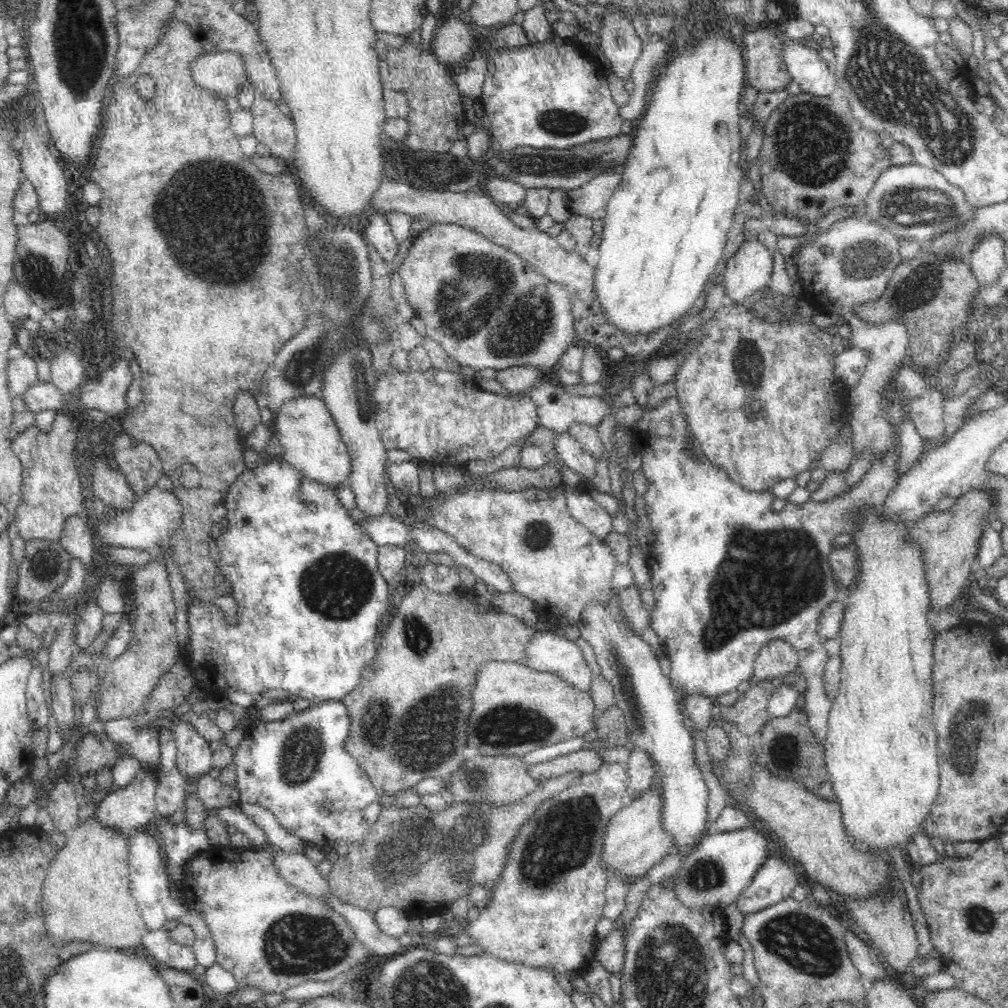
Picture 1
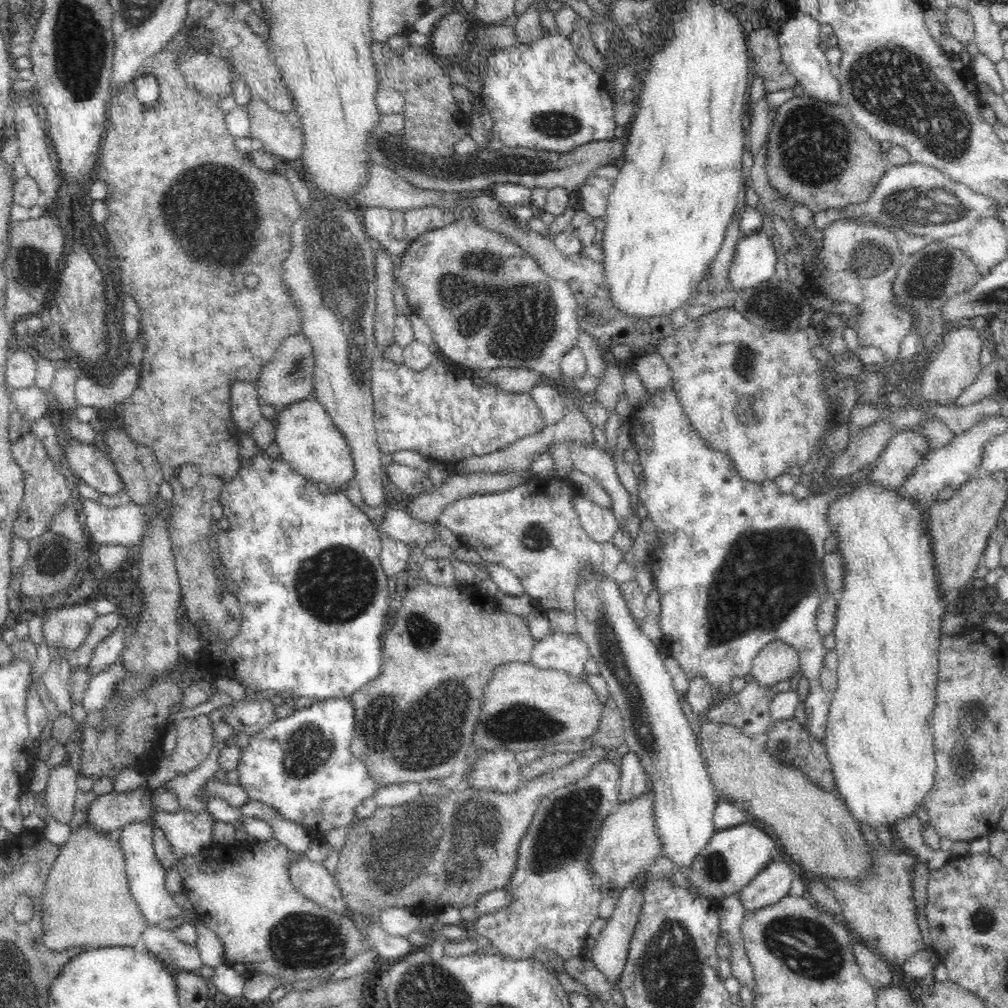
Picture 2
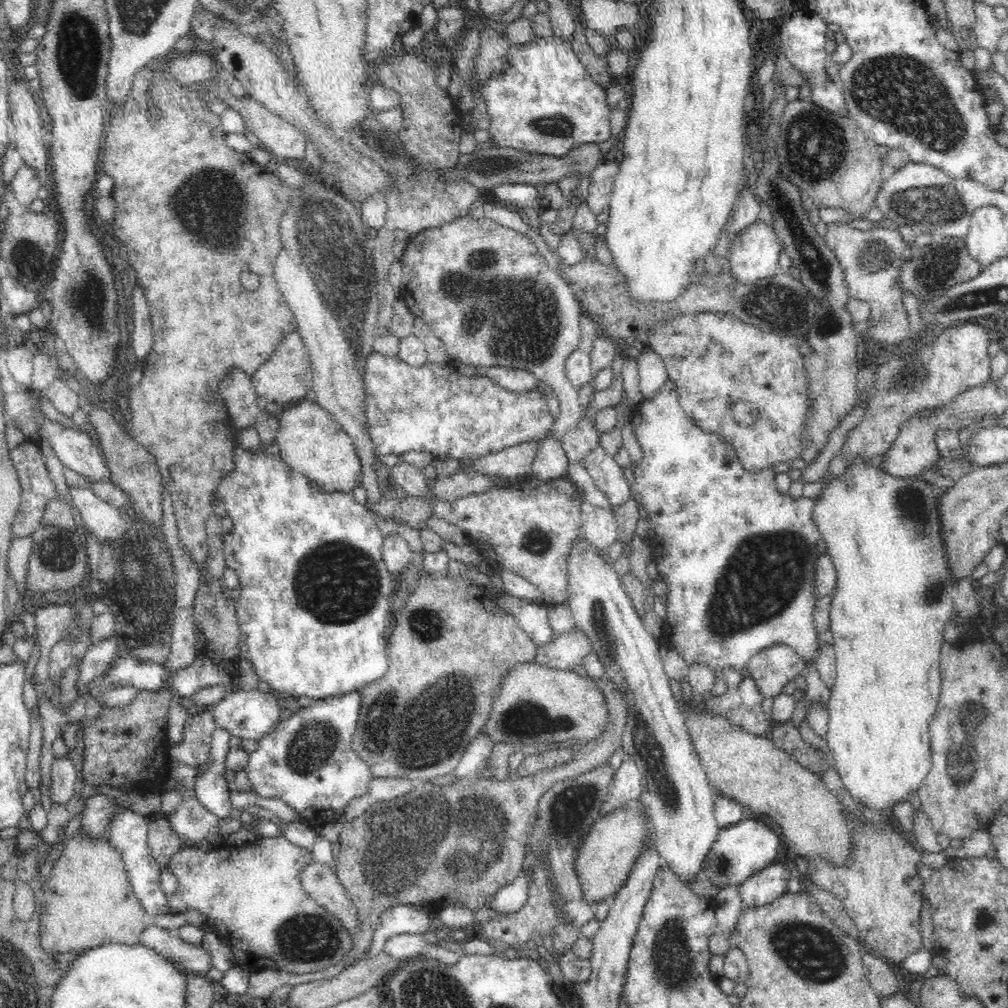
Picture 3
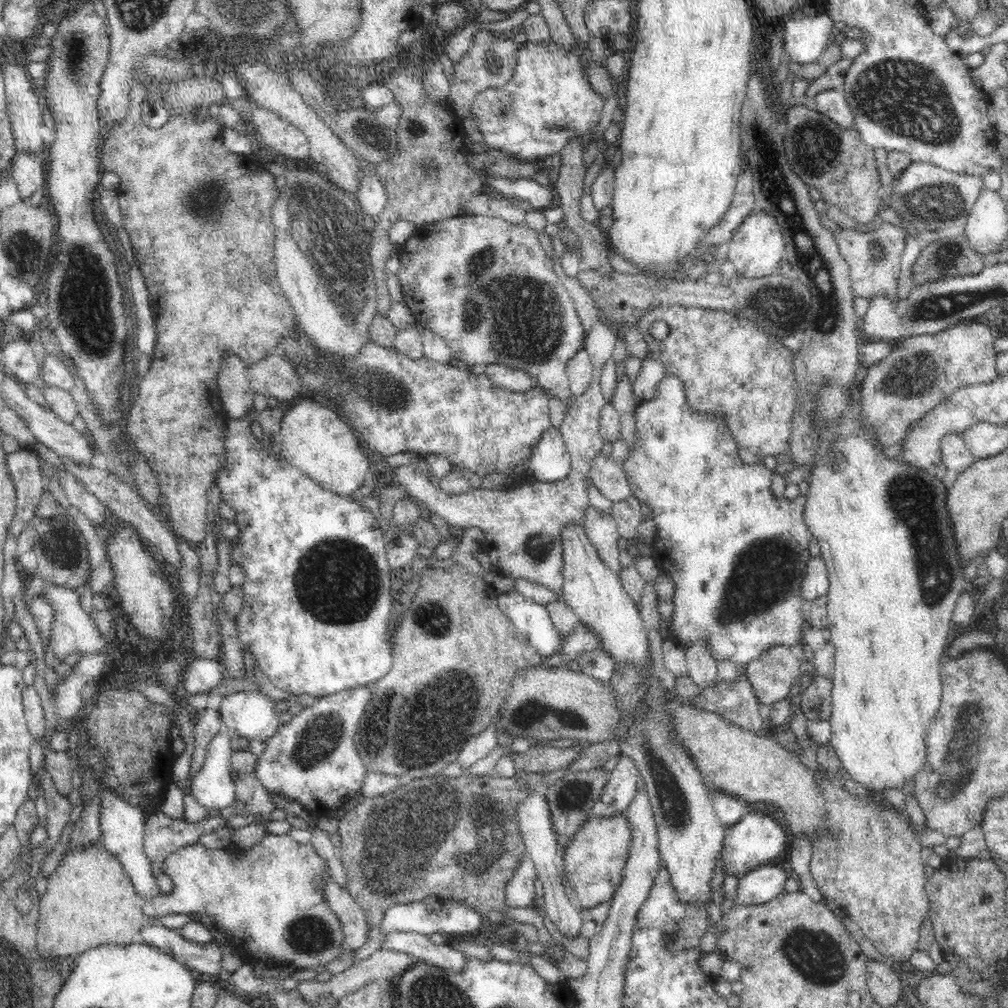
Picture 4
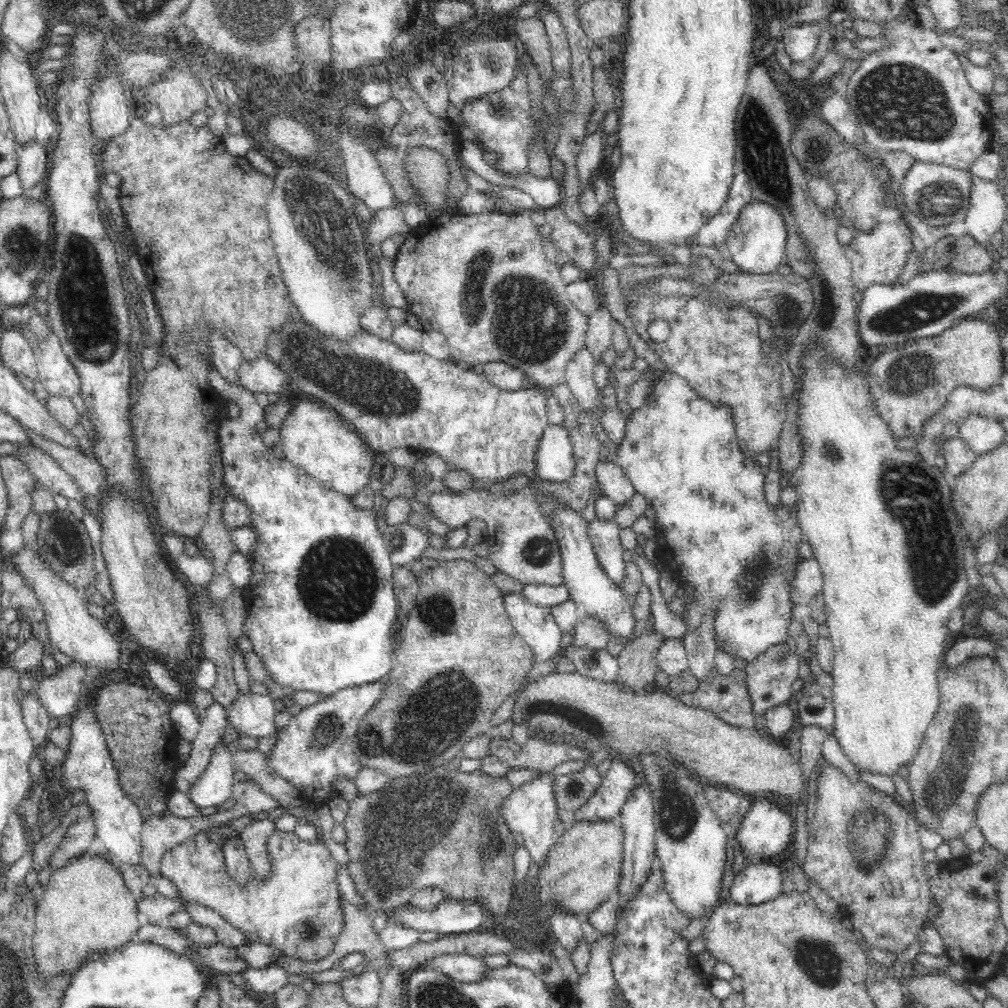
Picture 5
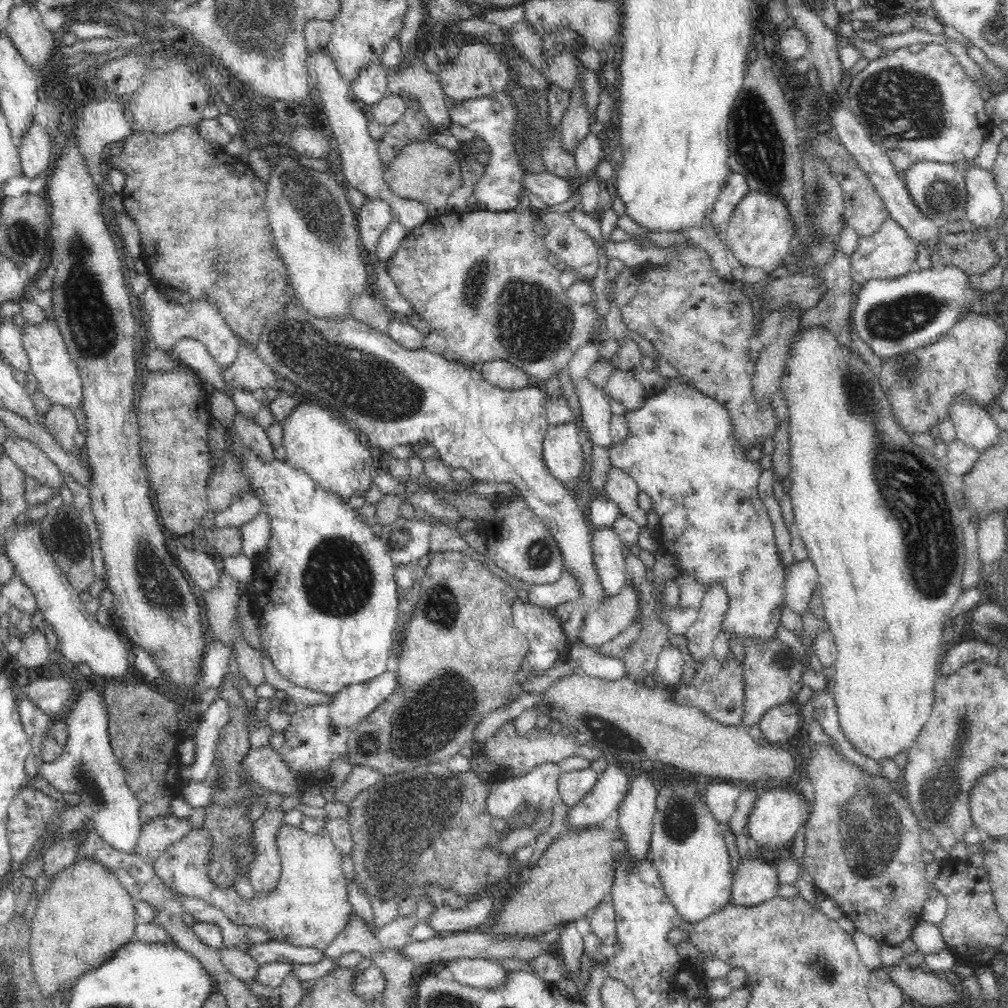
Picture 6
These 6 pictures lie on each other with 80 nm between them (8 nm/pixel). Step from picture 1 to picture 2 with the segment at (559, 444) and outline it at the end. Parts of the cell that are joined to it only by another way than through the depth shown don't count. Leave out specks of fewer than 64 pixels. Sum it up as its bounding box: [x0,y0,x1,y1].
[569,442,631,526]

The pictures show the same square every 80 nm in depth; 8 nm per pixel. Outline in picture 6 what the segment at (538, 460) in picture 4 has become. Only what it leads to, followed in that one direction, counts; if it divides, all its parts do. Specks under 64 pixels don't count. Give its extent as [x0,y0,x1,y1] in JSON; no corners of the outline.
[543,424,584,491]

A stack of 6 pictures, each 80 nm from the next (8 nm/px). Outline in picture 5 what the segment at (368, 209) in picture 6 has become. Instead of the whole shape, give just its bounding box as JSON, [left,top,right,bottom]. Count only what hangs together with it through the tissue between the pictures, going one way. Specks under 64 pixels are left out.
[362,208,412,248]

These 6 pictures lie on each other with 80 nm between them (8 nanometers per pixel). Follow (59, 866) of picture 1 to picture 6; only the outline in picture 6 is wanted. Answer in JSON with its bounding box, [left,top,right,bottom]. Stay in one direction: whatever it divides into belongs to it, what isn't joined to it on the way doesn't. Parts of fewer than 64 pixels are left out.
[31,859,135,997]

